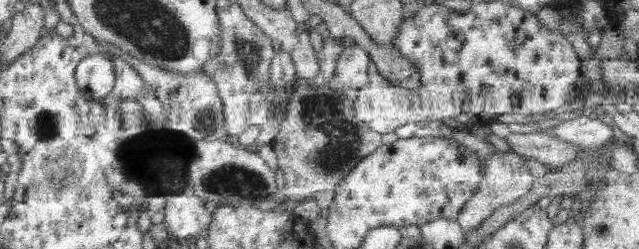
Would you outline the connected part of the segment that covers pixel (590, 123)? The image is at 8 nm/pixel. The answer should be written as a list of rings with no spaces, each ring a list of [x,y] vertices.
[[[592,116],[569,117],[568,120],[548,129],[546,132],[556,135],[565,142],[580,144],[583,149],[606,146],[612,138],[612,129]]]

